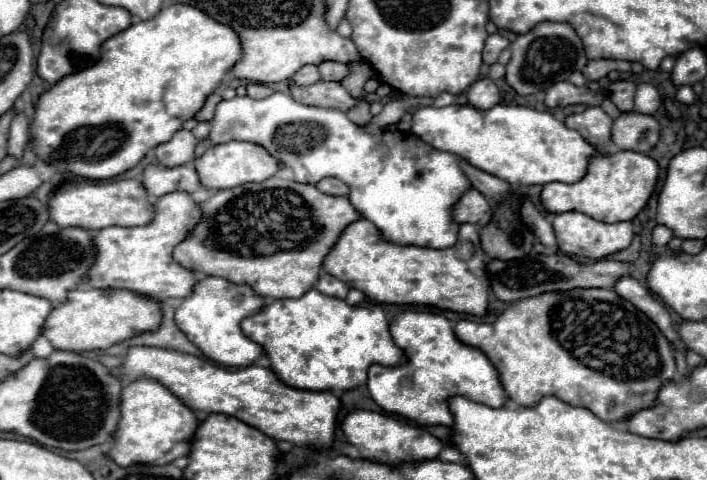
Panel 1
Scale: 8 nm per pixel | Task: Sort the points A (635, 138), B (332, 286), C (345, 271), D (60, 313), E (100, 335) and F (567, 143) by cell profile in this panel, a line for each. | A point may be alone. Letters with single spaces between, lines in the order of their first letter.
A
B
C
D E
F

